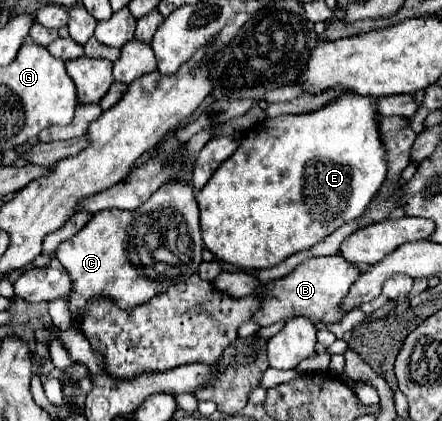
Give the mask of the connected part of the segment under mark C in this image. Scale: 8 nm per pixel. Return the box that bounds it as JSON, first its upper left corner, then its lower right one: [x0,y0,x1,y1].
[55,182,203,328]

